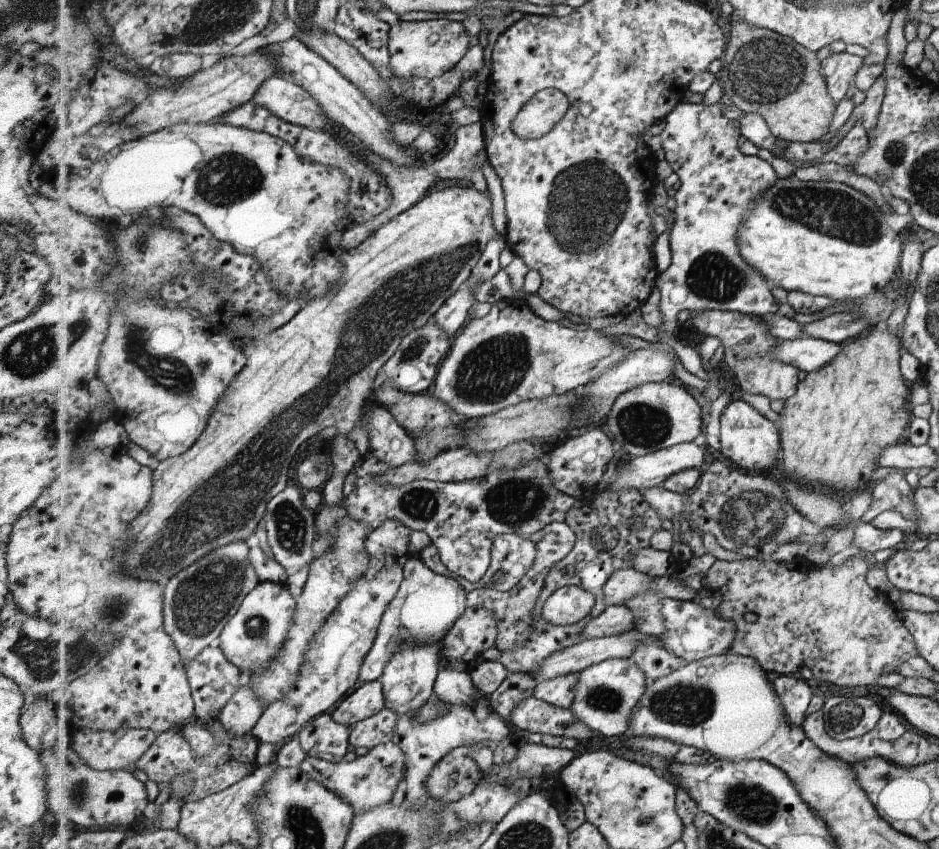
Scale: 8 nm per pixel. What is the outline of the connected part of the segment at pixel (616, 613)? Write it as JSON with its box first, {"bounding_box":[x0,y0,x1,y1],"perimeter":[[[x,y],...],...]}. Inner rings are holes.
{"bounding_box":[580,603,636,640],"perimeter":[[[609,603],[601,615],[587,623],[580,636],[589,640],[626,633],[636,628],[635,621],[634,612],[629,607]]]}

